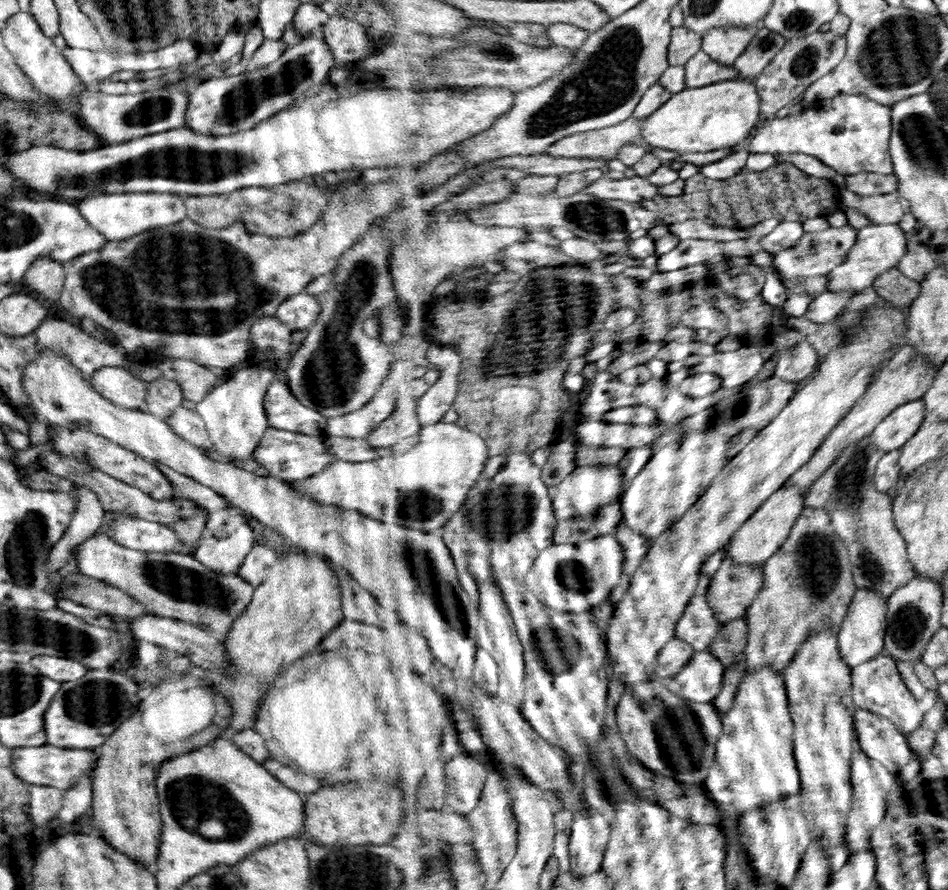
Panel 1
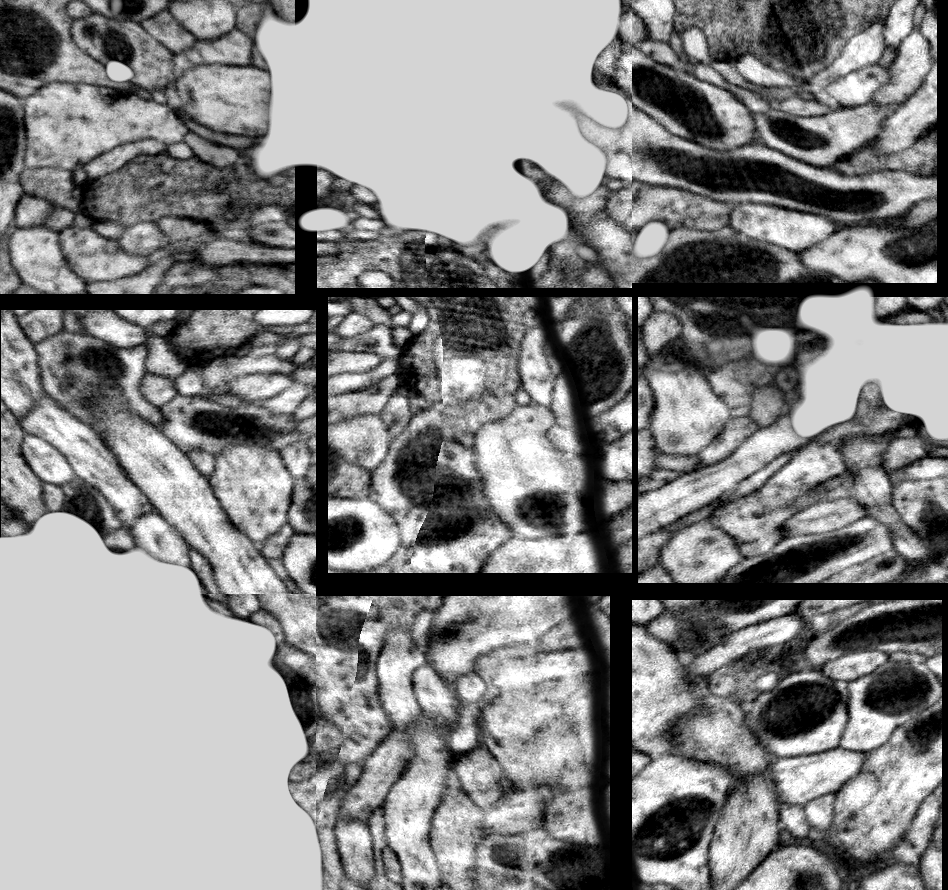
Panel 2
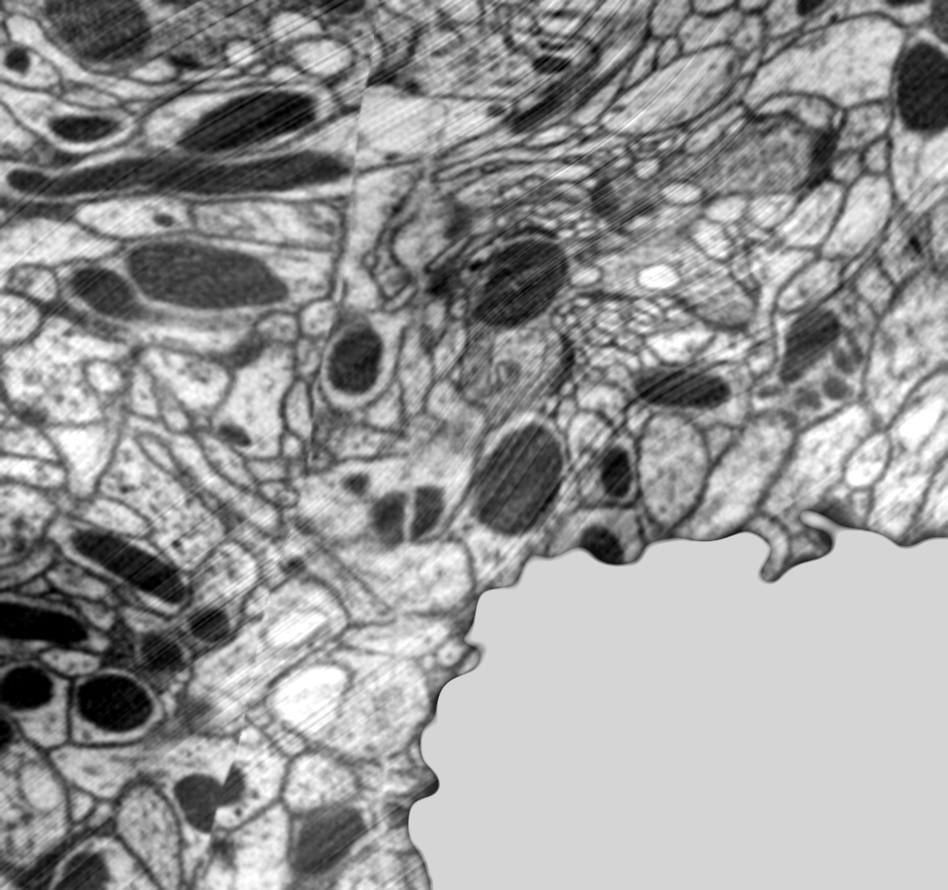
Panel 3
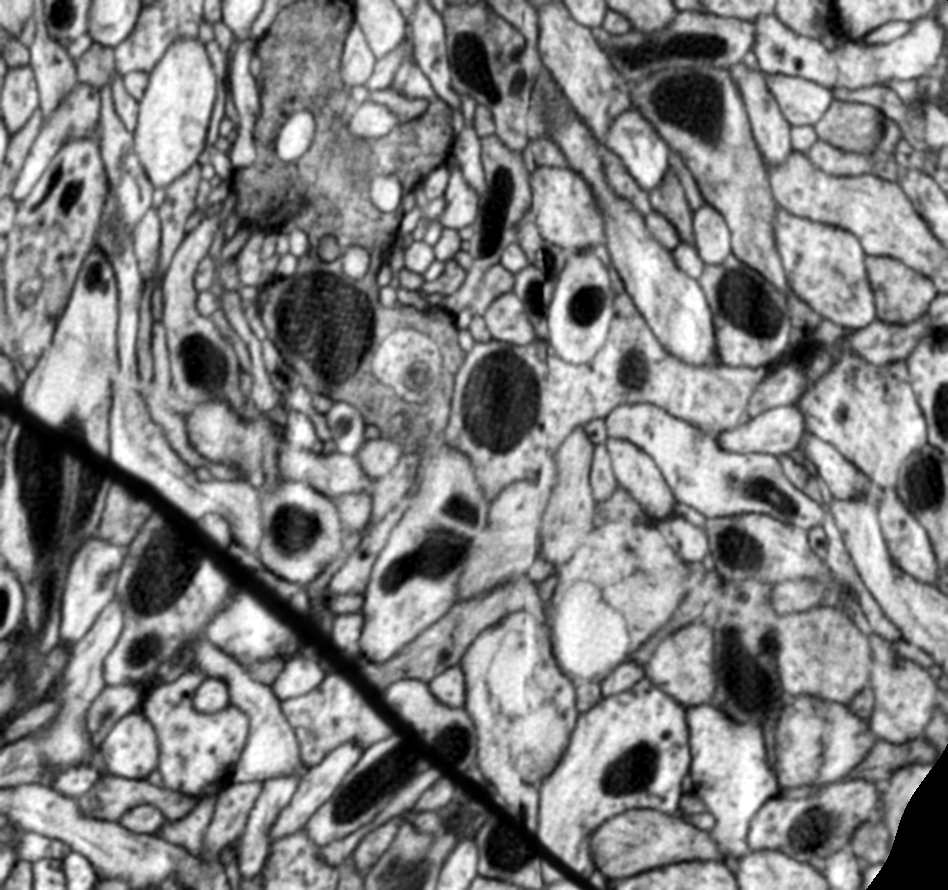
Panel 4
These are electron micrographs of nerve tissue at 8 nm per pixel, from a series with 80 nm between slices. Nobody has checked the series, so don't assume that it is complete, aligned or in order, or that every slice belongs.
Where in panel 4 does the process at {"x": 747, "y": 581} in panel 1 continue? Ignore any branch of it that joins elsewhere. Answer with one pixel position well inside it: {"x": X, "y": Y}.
{"x": 668, "y": 198}

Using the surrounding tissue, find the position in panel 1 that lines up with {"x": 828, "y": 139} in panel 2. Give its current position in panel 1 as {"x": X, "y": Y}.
{"x": 105, "y": 118}

